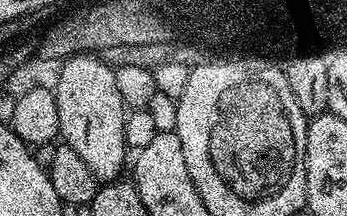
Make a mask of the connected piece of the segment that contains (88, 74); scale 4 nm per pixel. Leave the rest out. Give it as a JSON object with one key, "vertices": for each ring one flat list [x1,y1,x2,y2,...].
{"vertices":[[88,52,67,58,58,67,58,72,59,79,53,83,53,91,62,141,81,156,99,184,116,181,122,175,119,173,123,165,126,162,128,165,129,149,125,136,128,115,115,70,102,57]]}

